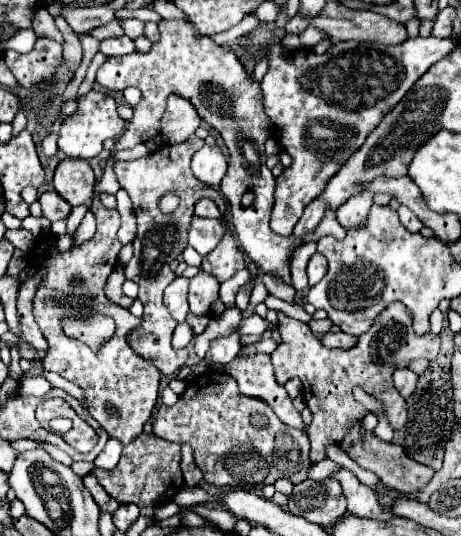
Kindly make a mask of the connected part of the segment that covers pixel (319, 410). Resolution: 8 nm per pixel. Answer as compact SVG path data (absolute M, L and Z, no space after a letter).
M392 302L388 308L384 308L370 326L370 330L360 334L358 342L346 350L344 348L328 350L312 334L308 324L290 318L284 312L278 312L276 328L282 338L278 348L272 352L276 380L284 384L288 378L298 376L302 380L302 396L306 400L306 406L314 414L314 420L308 426L312 462L320 462L326 458L324 456L326 444L330 442L338 444L344 438L344 432L348 430L348 424L352 420L362 420L362 406L352 396L354 386L360 386L366 392L380 398L384 402L392 428L394 430L402 428L408 420L408 410L406 400L396 392L392 384L392 372L396 368L406 368L414 358L434 360L440 352L440 336L432 332L416 334L412 326L412 314L402 302Z

